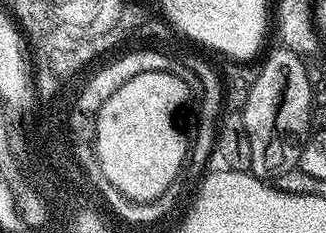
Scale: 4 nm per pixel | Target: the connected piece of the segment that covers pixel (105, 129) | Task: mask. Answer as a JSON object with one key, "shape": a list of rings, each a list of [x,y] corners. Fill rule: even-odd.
{"shape":[[[175,73],[138,74],[124,86],[122,93],[116,94],[114,101],[101,109],[98,120],[98,154],[100,163],[106,165],[108,180],[114,181],[115,187],[121,187],[134,197],[154,197],[157,189],[164,188],[165,181],[170,181],[172,167],[183,168],[184,156],[180,153],[180,138],[172,131],[172,113],[188,105],[186,100],[185,80]]]}

